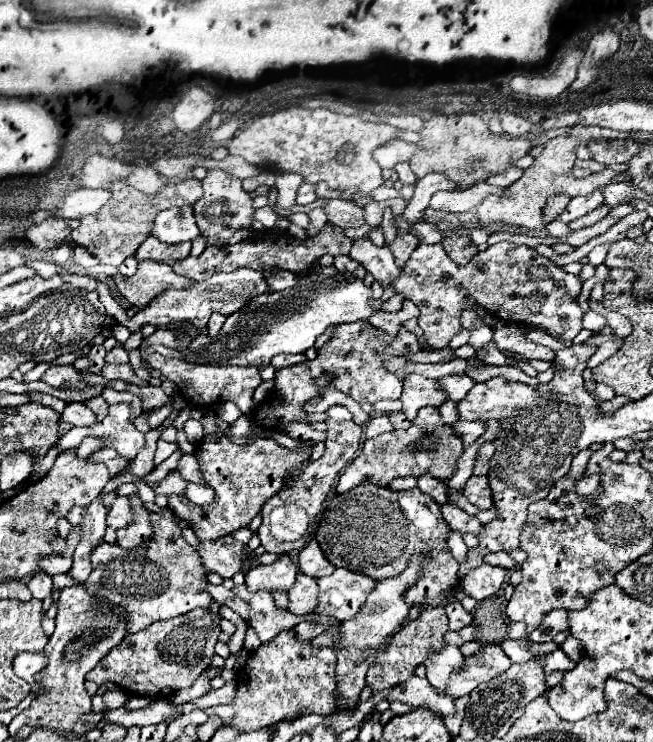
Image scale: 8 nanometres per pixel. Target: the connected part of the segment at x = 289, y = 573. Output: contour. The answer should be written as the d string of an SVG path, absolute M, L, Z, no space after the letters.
M283 554L277 562L269 566L257 566L249 570L245 576L245 584L249 592L259 592L259 590L289 592L295 584L295 576L297 576L295 564L287 554Z

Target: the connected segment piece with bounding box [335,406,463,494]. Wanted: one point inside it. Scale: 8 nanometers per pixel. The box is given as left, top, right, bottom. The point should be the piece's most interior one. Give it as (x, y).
(429, 446)

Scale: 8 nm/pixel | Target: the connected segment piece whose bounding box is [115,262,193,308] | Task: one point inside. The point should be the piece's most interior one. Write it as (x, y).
(150, 280)

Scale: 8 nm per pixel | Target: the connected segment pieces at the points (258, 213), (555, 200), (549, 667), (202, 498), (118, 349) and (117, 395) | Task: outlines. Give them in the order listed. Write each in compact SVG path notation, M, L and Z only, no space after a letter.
M263 206L263 208L255 210L255 220L259 220L259 222L261 222L265 228L273 228L273 226L277 224L279 216L273 212L273 208L269 208L269 206Z
M558 194L557 196L551 197L547 208L545 208L545 222L555 220L555 216L559 216L567 204L569 204L569 196L565 194Z
M557 649L549 654L544 654L538 658L543 659L543 670L545 673L553 671L568 672L576 666L576 663L561 649Z
M189 484L187 486L187 498L197 504L197 506L211 506L215 504L215 498L213 498L213 490L209 486L195 486L195 484Z
M115 346L113 350L107 352L105 362L113 362L113 364L127 364L129 362L129 354L123 346Z
M105 388L103 394L101 394L109 404L119 404L119 402L129 402L129 404L135 404L135 394L131 392L117 392L113 388Z

